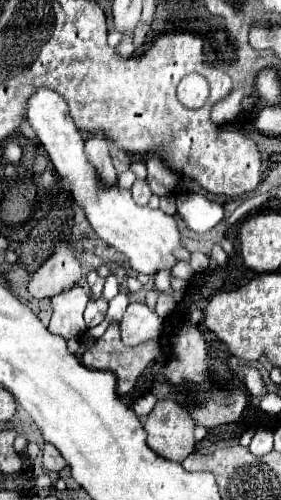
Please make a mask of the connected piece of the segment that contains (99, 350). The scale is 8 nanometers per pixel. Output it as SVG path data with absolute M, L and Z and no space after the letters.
M110 323L106 333L82 355L82 363L90 369L112 371L116 379L118 395L126 395L134 385L146 365L154 359L158 347L154 343L124 347L120 339L118 323Z

